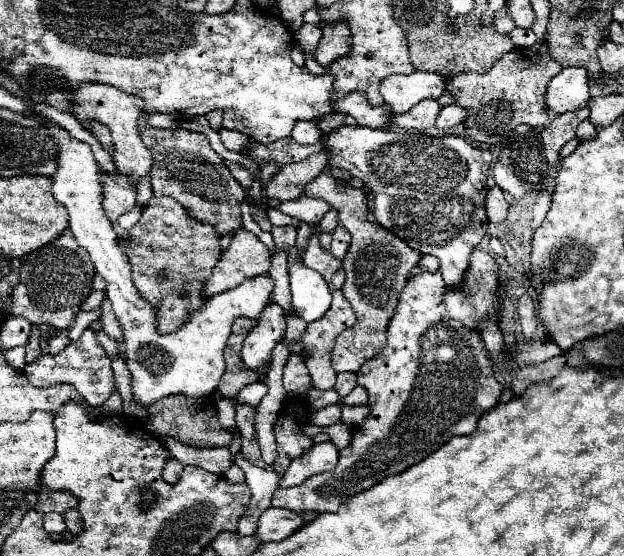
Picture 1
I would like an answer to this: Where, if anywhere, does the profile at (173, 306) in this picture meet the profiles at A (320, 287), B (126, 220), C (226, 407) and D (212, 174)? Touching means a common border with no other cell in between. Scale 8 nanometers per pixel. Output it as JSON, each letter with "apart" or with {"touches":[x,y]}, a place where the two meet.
{"A":"apart","B":{"touches":[138,219]},"C":"apart","D":{"touches":[188,213]}}

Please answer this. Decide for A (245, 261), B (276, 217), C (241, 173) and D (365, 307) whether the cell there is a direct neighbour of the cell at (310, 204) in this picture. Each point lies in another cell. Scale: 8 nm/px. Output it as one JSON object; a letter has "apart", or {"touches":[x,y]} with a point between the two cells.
{"A":"apart","B":{"touches":[287,214]},"C":"apart","D":{"touches":[319,199]}}

